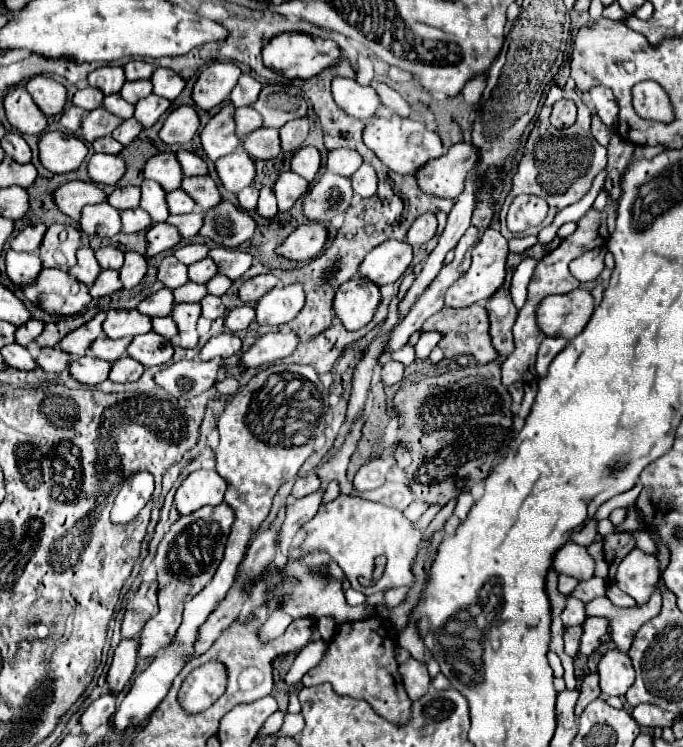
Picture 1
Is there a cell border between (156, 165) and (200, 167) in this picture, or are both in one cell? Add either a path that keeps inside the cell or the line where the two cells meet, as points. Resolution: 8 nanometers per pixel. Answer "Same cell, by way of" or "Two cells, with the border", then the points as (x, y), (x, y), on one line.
Two cells, with the border (176, 153), (177, 160), (180, 162), (181, 170), (183, 171), (184, 176)

